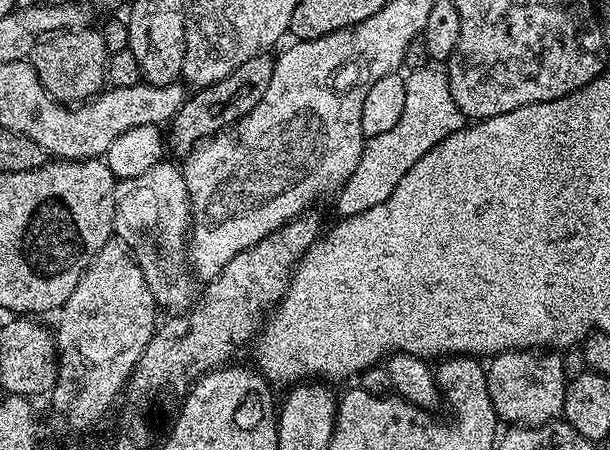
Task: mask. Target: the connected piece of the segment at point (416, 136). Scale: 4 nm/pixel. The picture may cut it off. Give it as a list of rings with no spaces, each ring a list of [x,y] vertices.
[[[426,64],[417,69],[410,69],[404,75],[406,96],[404,97],[403,116],[396,125],[379,136],[368,139],[363,148],[363,156],[359,156],[359,164],[355,164],[355,172],[336,191],[337,210],[341,218],[350,218],[367,208],[375,208],[395,192],[395,184],[407,176],[407,172],[435,144],[439,144],[447,136],[459,132],[466,125],[467,119],[459,112],[459,104],[451,97],[449,76],[437,64]]]

